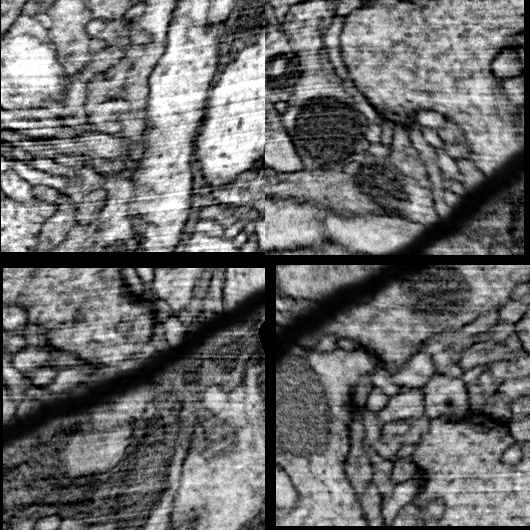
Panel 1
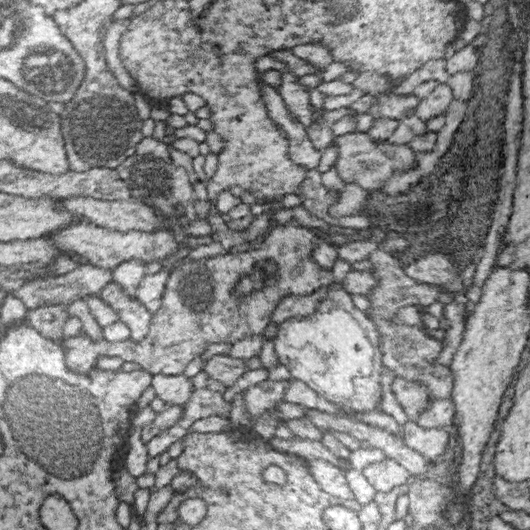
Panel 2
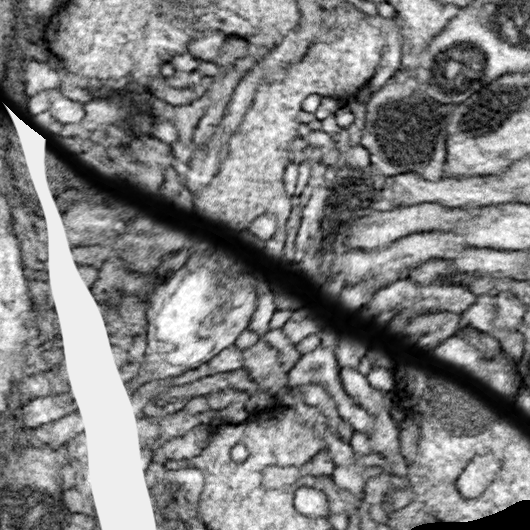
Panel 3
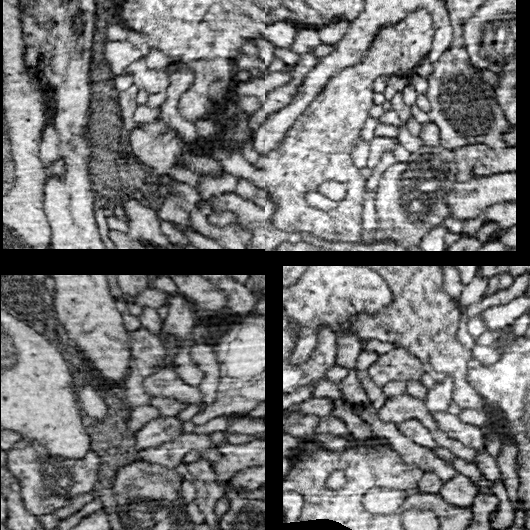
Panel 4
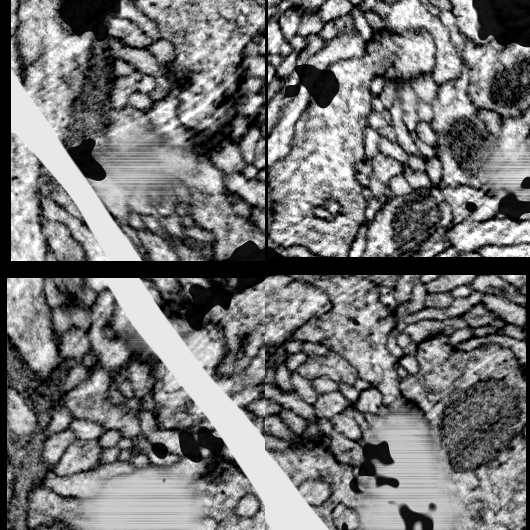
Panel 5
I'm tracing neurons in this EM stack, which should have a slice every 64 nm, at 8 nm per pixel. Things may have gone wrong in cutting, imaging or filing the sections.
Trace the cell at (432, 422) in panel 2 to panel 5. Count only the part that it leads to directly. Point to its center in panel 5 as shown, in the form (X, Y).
(54, 448)

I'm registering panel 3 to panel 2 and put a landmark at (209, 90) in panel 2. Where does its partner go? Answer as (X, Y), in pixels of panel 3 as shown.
(297, 92)

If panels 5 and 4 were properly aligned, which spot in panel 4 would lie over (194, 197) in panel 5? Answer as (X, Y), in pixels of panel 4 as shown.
(207, 191)

